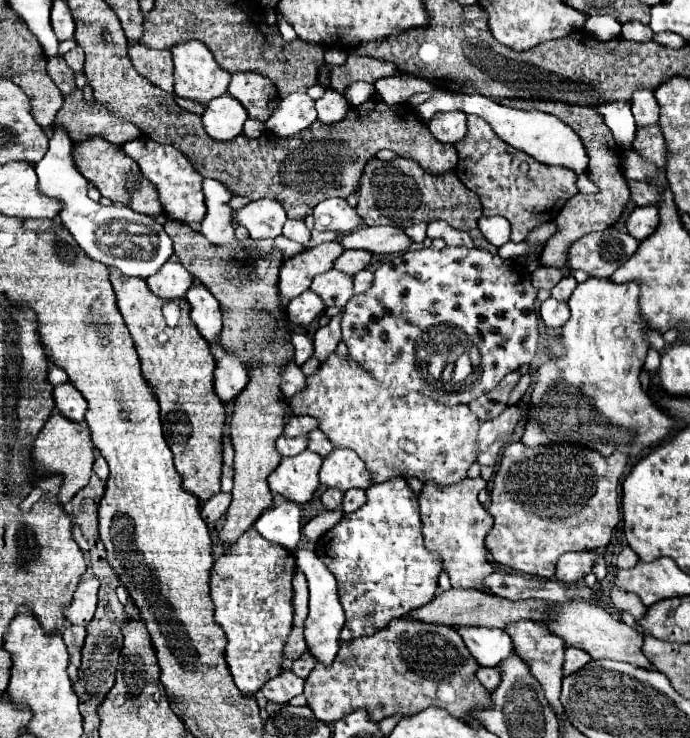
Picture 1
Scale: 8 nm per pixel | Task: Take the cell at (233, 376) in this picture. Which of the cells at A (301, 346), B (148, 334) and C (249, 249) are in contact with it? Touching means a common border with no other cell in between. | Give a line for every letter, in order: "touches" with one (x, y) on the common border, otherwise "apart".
A: apart
B: touches (213, 385)
C: touches (247, 369)

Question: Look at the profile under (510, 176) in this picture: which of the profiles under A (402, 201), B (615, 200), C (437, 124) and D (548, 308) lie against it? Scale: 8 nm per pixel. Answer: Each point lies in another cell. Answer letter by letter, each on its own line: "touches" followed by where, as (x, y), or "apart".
A: touches (471, 190)
B: touches (563, 205)
C: touches (467, 130)
D: apart

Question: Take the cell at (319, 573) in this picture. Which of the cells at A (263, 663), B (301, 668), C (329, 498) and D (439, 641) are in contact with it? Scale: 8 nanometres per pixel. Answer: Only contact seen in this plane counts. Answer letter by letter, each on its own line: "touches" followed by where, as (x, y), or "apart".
A: touches (295, 560)
B: touches (311, 654)
C: apart
D: touches (333, 658)

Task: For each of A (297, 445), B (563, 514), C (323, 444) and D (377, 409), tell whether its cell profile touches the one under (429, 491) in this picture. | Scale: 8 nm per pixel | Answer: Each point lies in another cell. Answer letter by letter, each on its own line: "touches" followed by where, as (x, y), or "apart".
A: apart
B: touches (489, 530)
C: apart
D: touches (444, 486)

